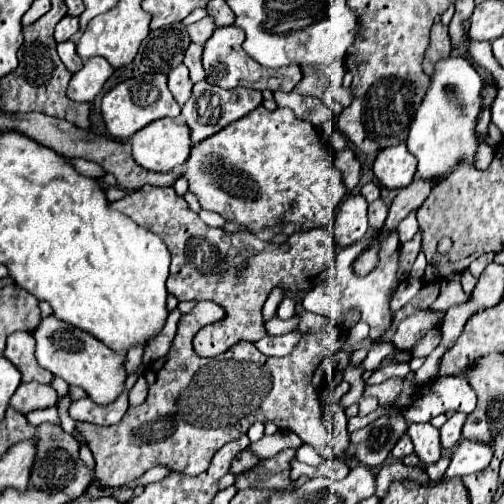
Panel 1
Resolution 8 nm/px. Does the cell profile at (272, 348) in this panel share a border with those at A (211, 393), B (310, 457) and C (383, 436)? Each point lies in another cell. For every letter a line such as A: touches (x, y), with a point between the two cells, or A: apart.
A: touches (276, 356)
B: apart
C: apart

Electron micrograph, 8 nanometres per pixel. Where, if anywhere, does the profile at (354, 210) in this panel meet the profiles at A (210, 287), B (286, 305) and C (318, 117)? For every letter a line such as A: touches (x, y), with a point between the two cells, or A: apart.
A: touches (335, 242)
B: apart
C: apart

